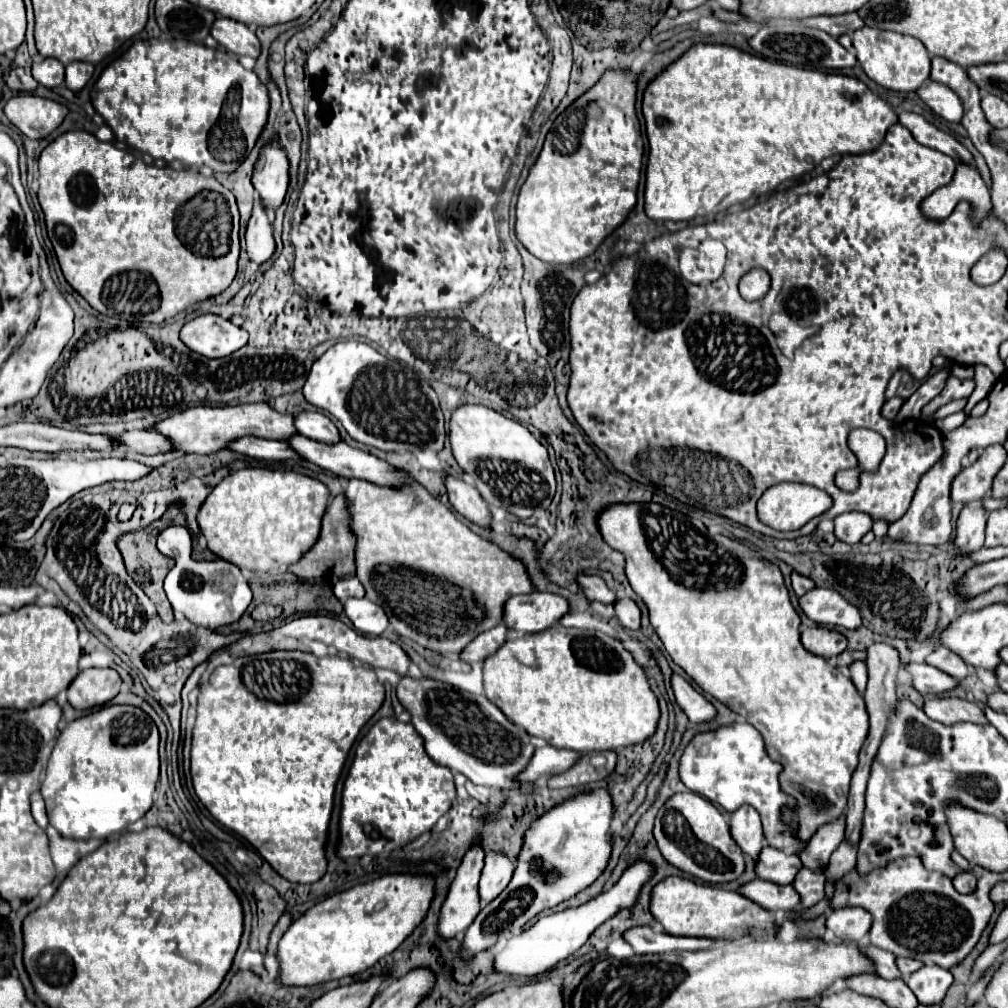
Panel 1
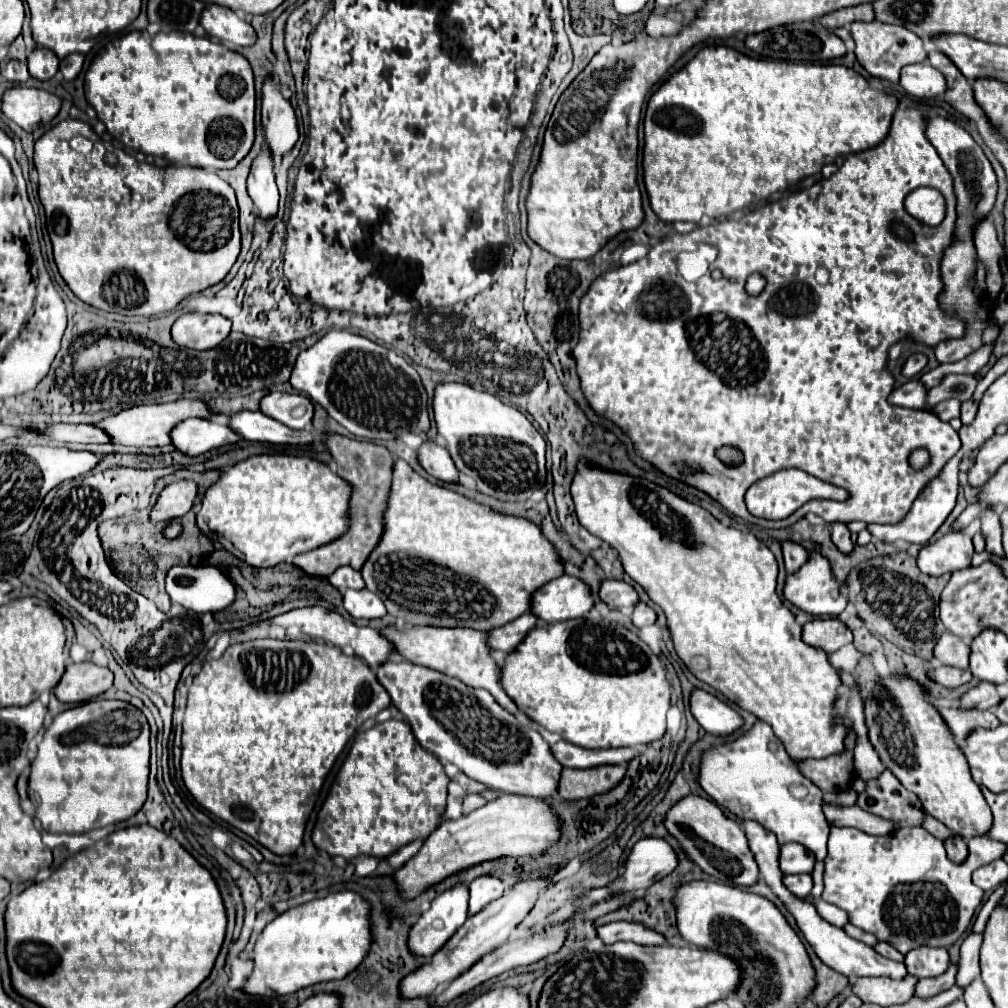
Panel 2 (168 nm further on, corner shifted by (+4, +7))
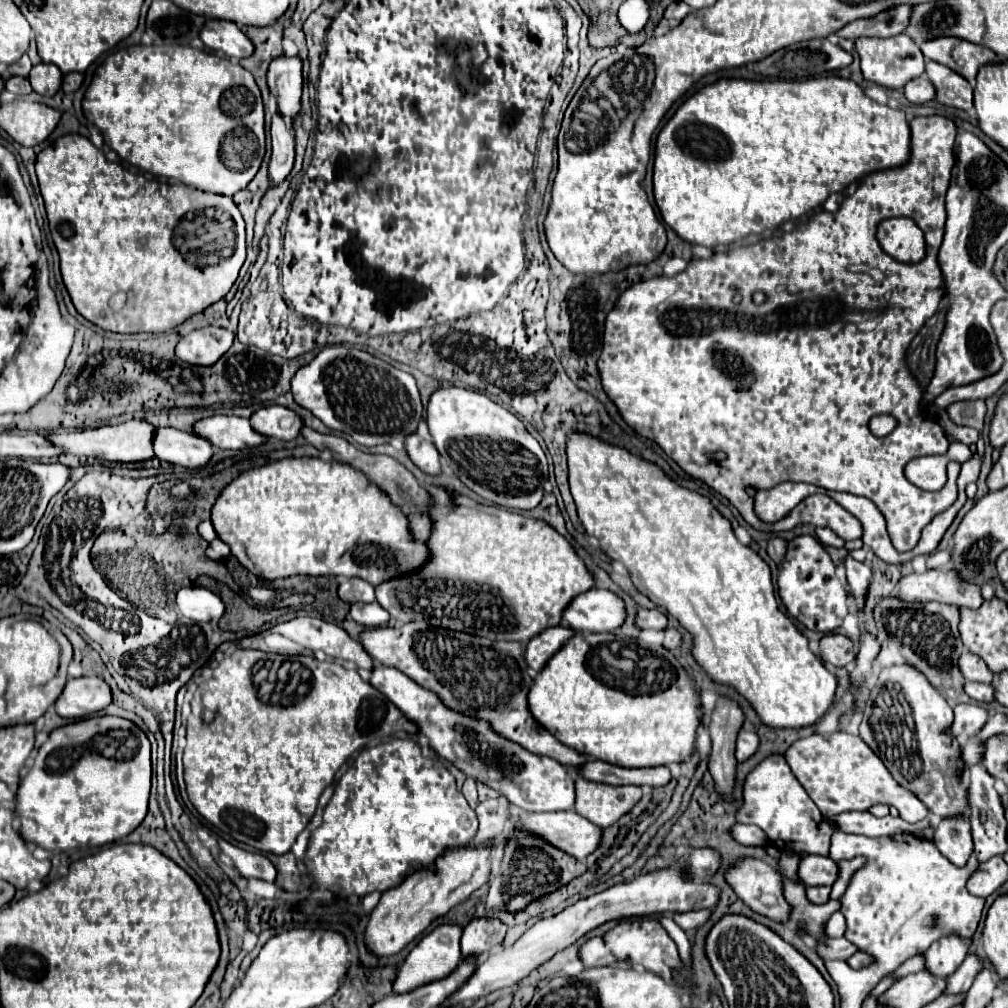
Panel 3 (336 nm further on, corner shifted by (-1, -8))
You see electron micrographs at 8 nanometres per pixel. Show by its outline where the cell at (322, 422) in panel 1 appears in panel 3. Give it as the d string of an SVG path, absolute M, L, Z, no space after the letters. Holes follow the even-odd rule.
M268 405L268 407L260 407L250 415L250 425L254 431L258 431L264 437L292 441L294 437L300 435L300 427L304 423L294 411L286 407Z

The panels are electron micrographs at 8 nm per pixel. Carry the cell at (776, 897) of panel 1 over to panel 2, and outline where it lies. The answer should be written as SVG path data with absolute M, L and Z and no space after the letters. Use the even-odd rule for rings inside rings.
M809 874L785 876L785 888L789 888L789 892L793 892L793 896L797 898L807 898L813 888L813 880Z

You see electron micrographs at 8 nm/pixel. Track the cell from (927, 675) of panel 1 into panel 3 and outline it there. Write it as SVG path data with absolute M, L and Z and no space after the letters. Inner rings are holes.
M966 683L966 693L982 703L992 703L994 699L994 687L986 685L986 683Z

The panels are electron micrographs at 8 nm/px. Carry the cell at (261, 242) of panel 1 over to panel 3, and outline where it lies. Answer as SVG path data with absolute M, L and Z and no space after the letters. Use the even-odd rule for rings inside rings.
M276 111L272 117L272 159L270 159L270 181L278 185L288 177L294 165L294 131L288 121Z

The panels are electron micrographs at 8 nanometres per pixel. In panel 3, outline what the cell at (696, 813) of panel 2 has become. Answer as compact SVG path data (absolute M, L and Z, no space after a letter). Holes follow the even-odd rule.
M746 857L738 863L734 863L734 867L726 873L726 881L734 887L736 895L754 911L760 913L772 921L778 923L788 923L790 919L790 903L786 903L786 897L782 895L782 875L778 873L778 869L766 861L760 859L752 859Z

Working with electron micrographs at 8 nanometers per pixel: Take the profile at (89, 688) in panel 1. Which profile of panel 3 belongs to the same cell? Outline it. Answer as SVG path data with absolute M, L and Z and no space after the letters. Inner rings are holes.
M100 677L68 679L62 695L56 701L56 713L66 719L82 719L102 711L112 701L110 687Z

